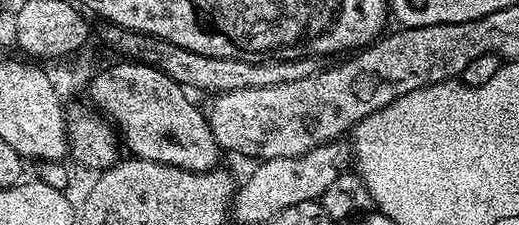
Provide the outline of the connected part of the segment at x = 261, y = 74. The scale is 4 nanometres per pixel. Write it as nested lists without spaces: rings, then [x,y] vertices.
[[[102,24],[101,41],[109,49],[114,49],[123,59],[136,59],[142,65],[150,65],[163,71],[171,79],[184,85],[186,90],[206,89],[209,95],[235,91],[236,89],[262,89],[275,87],[279,83],[295,83],[295,79],[314,77],[319,71],[319,61],[315,57],[300,57],[294,61],[244,61],[230,57],[212,57],[187,51],[162,37],[152,37],[146,33],[136,33],[118,25]]]

